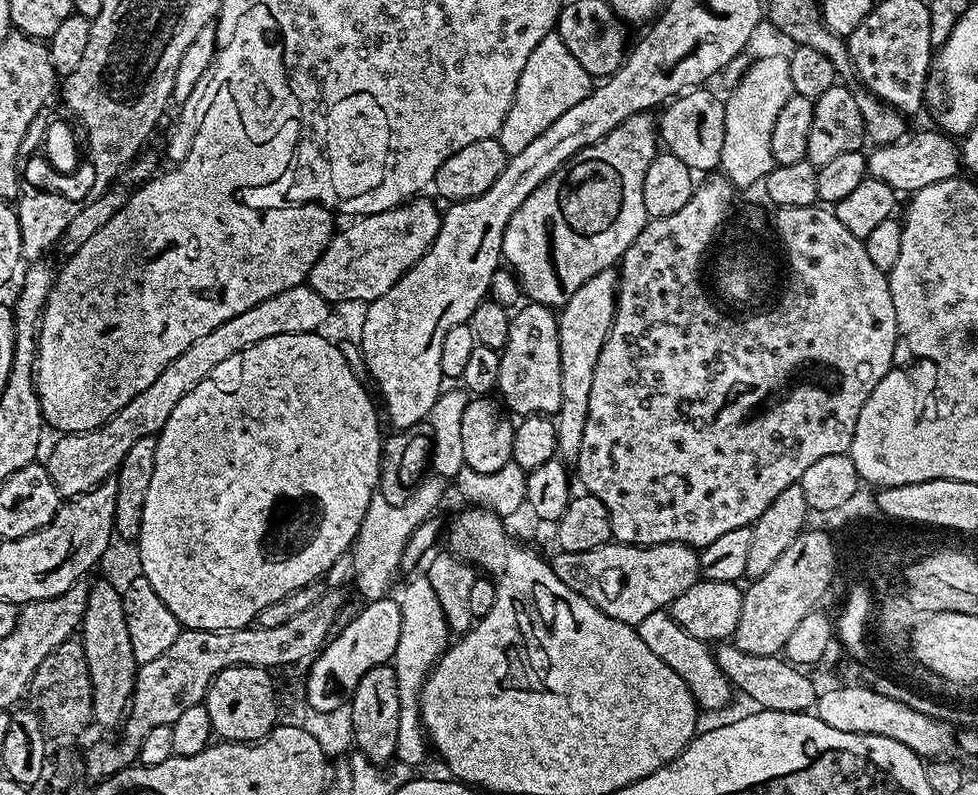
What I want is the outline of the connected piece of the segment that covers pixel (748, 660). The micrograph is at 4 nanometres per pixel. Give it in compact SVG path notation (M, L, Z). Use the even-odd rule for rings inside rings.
M724 642L714 652L722 674L732 683L733 689L753 700L757 709L766 712L808 712L815 709L818 687L807 676L807 671L801 670L795 664L789 664L787 659L779 655L751 656L731 642Z

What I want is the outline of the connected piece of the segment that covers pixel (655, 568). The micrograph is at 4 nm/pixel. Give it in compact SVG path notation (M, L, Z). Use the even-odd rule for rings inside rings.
M633 544L598 546L598 550L581 552L557 551L550 563L554 574L570 586L582 598L586 598L602 614L618 618L618 622L638 625L642 618L667 609L690 586L701 579L700 557L697 549L686 544L655 544L649 548L639 548Z

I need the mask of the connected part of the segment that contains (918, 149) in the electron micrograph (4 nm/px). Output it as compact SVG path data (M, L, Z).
M943 131L916 132L895 146L876 146L867 153L868 175L873 180L886 182L898 194L911 194L934 182L942 182L962 172L962 152L957 141Z

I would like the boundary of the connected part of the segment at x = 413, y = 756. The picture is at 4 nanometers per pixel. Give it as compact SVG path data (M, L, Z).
M426 576L418 577L412 578L414 580L405 586L398 598L402 610L402 629L398 650L392 659L399 692L398 746L395 759L413 768L419 767L426 758L426 750L428 751L420 723L421 686L450 643L450 629L432 585Z

